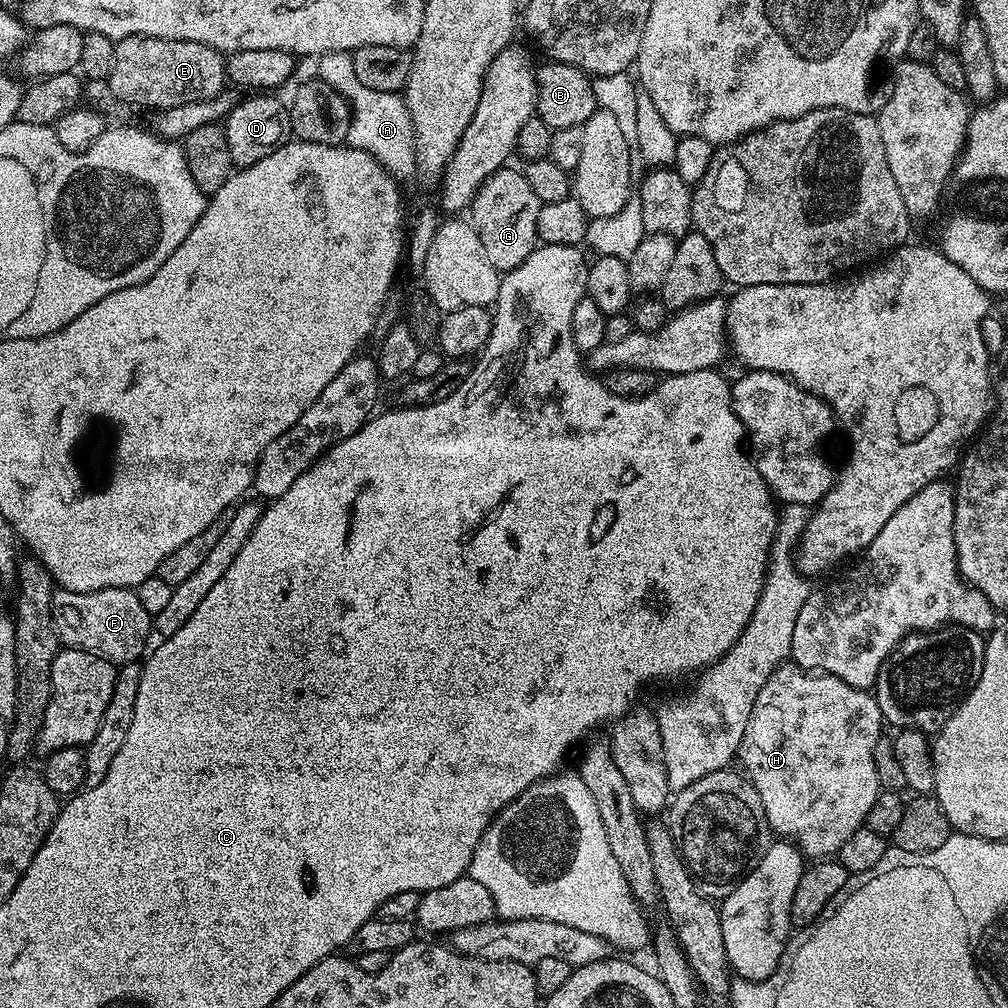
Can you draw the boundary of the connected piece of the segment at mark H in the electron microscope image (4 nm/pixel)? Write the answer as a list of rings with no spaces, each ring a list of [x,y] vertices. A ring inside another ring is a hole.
[[[791,662],[781,664],[774,670],[774,674],[770,674],[770,678],[766,678],[766,686],[762,686],[762,690],[758,690],[754,710],[750,710],[748,715],[746,734],[742,734],[740,743],[738,764],[741,764],[739,767],[742,769],[743,775],[748,777],[754,790],[758,790],[758,798],[762,798],[768,826],[777,837],[787,840],[789,844],[795,844],[805,857],[832,858],[839,853],[842,842],[846,842],[846,838],[850,838],[850,834],[854,834],[854,830],[865,827],[870,814],[870,806],[874,806],[874,802],[882,790],[878,782],[878,770],[874,770],[874,746],[882,739],[880,724],[882,725],[882,717],[875,695],[871,691],[855,688],[842,682],[842,678],[829,676],[827,672],[813,672],[807,668],[800,668]]]

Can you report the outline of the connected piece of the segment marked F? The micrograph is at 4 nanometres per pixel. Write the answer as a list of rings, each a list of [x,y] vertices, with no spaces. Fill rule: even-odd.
[[[57,587],[52,594],[52,621],[61,645],[86,650],[98,658],[109,660],[113,666],[131,664],[145,655],[149,647],[148,632],[150,636],[154,624],[153,617],[148,615],[142,602],[138,602],[131,588],[71,592]]]

